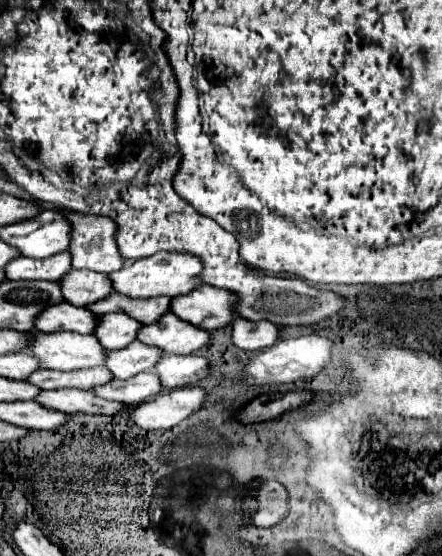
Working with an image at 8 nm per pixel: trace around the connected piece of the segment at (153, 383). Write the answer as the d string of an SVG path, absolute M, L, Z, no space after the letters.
M146 371L146 373L140 373L126 381L112 379L110 383L96 387L92 391L104 399L114 399L114 401L122 401L126 405L136 405L136 403L144 403L144 399L148 399L148 397L156 397L162 389L164 387L162 387L156 371Z

